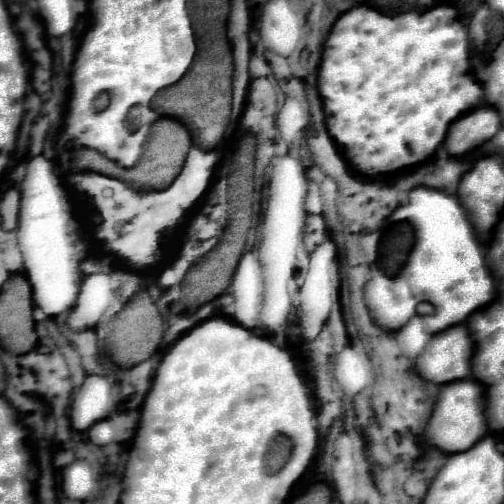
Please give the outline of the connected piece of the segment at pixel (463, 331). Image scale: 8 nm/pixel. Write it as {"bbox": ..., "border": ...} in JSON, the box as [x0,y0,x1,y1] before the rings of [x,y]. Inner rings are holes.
{"bbox":[417,324,473,384],"border":[[[465,324],[451,326],[443,332],[433,334],[429,344],[425,346],[423,354],[417,358],[417,370],[425,380],[445,384],[449,380],[463,380],[471,374],[471,356],[473,356],[473,340]]]}

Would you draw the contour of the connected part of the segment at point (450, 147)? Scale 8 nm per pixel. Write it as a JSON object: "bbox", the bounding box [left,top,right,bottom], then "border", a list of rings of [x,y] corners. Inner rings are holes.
{"bbox":[445,106,501,156],"border":[[[477,106],[457,118],[447,132],[445,148],[451,156],[463,156],[497,134],[501,116],[493,106]]]}

